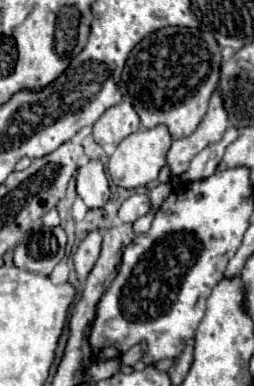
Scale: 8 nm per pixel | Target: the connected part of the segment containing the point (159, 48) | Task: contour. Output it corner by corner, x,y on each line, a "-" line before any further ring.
165,27
147,35
131,51
121,75
123,99
133,103
141,125
153,129
165,125
173,139
191,135
205,117
207,103
219,81
221,47
207,31

